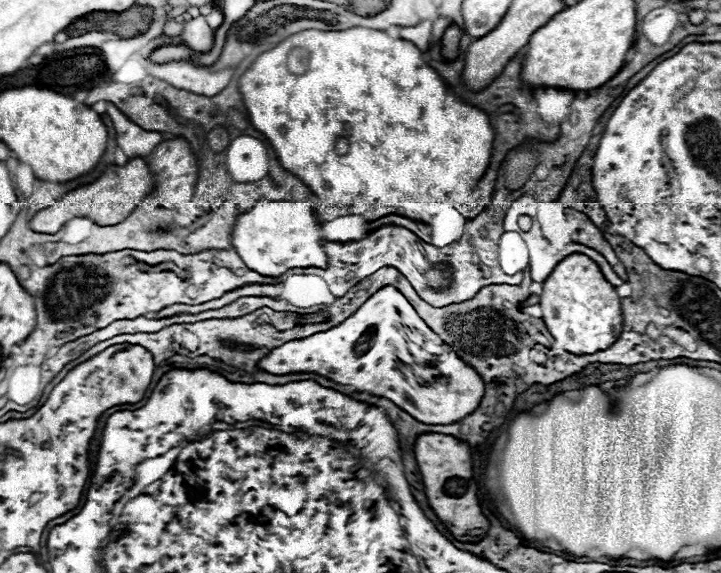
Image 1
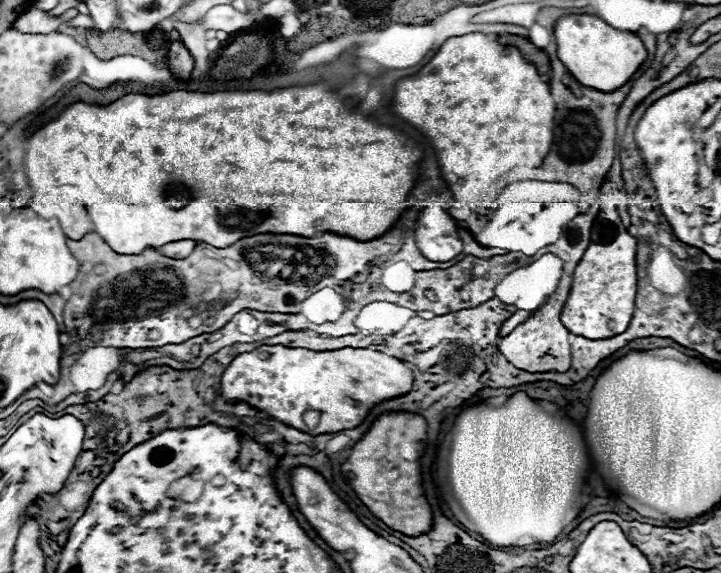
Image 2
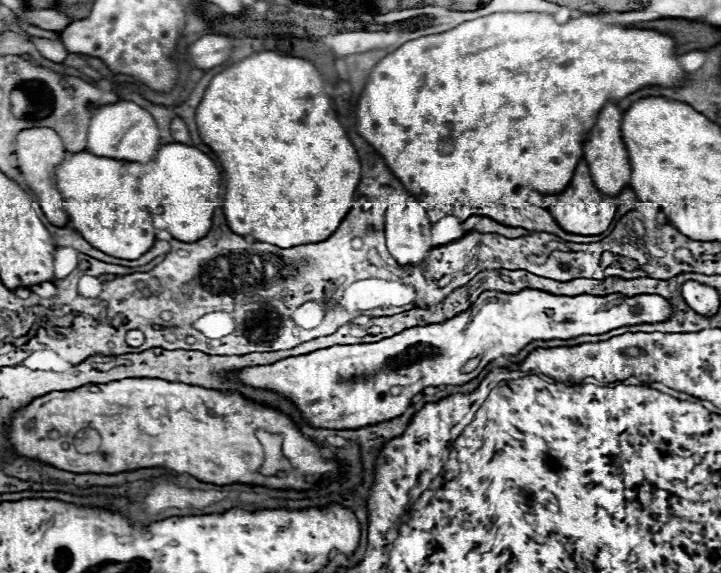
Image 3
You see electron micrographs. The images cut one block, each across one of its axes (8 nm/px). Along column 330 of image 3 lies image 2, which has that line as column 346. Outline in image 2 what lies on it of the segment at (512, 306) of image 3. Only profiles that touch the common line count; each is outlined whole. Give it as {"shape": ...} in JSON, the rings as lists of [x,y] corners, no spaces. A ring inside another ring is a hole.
{"shape":[[[276,344],[236,356],[222,374],[222,396],[232,402],[248,402],[252,408],[316,436],[360,426],[376,404],[408,394],[412,380],[412,370],[404,362],[378,350],[348,346],[314,352]],[[308,410],[320,412],[320,422],[314,430],[310,430],[302,418]]]}

